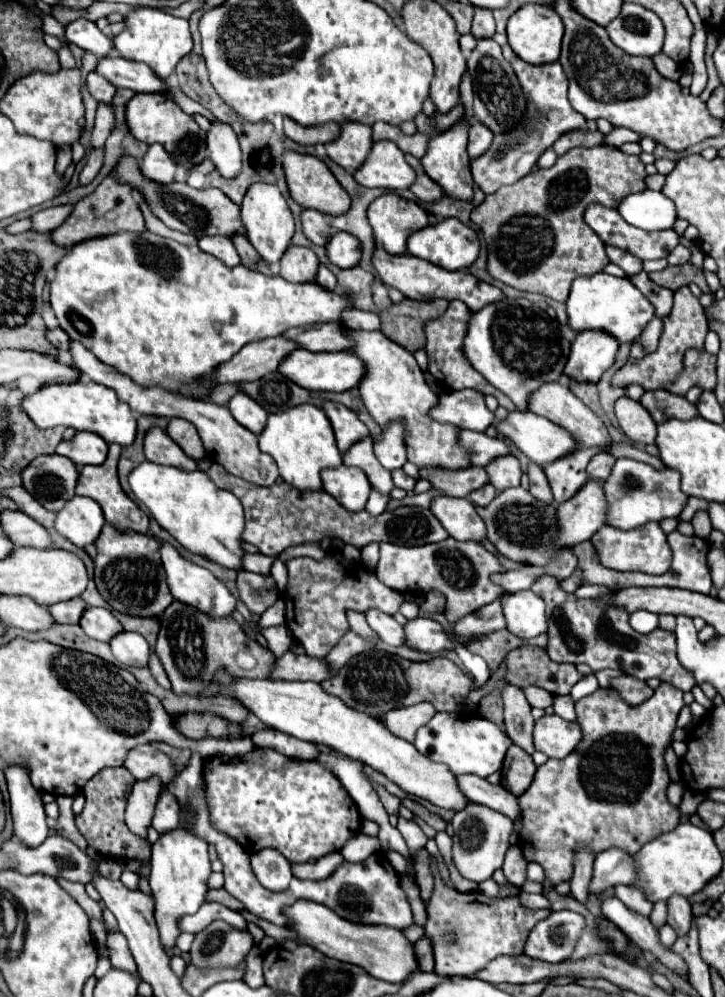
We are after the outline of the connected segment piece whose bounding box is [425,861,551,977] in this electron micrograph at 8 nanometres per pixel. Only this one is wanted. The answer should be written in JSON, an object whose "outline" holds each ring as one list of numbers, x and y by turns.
{"outline":[[431,861,435,873,435,889,427,907,427,925,425,935,433,941,435,953,435,973,443,977,471,977,479,969,483,969,491,959,499,955,521,955,527,935,535,923,543,921,551,911,539,909,529,911,521,907,517,897,509,899,489,899,489,897,475,897,481,893,471,893,473,899,469,901,469,893,459,893,449,889,441,883,435,863]]}

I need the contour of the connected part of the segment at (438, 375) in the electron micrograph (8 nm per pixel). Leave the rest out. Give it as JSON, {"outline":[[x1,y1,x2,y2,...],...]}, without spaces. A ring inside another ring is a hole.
{"outline":[[451,301,447,311,441,317,425,323,425,337,427,337,425,351,427,351,427,357,429,357,429,373,449,389,475,389,483,395,493,395,499,401,501,407,505,407,507,411,513,411,515,405,511,403,511,399,507,399,499,389,491,387,491,383,483,381,483,375,473,371,471,363,467,363,467,359,461,351,463,337,467,333,467,323,469,323,469,309,461,301]]}

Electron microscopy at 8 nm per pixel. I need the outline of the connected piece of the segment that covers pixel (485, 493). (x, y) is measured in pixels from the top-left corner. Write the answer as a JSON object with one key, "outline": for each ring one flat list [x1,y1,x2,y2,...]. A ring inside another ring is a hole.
{"outline":[[487,483,487,485,481,487,479,491,473,491,473,493,469,495,469,501,473,501,473,503,479,505,479,507,487,507,487,503,491,503,491,499,495,499,495,495,497,495,497,489,495,489,491,483]]}

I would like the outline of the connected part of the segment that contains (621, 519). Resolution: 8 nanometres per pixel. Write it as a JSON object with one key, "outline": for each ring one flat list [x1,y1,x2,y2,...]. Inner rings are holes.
{"outline":[[617,459,603,489,607,499,605,525,613,525,619,529,635,529,647,521,661,521,667,517,677,519,689,499,689,495,683,495,681,491,681,479,675,469,665,467,659,471,635,459]]}

